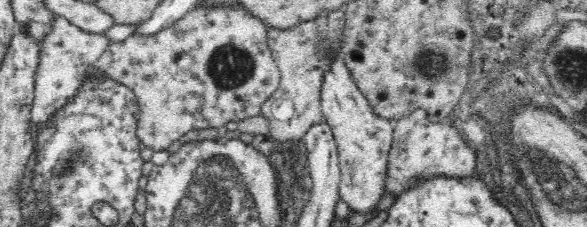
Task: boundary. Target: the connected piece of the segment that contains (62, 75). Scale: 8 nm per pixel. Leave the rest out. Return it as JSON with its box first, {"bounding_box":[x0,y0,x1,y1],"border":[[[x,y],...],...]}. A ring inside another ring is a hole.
{"bounding_box":[31,16,109,126],"border":[[[55,16],[55,22],[45,28],[45,36],[39,38],[41,54],[39,54],[39,64],[35,70],[35,80],[33,80],[33,106],[31,106],[31,122],[39,126],[49,118],[53,110],[57,110],[67,96],[73,96],[85,70],[95,64],[103,52],[109,46],[109,38],[103,34],[91,34],[85,32],[77,26],[73,26],[67,18]]]}

